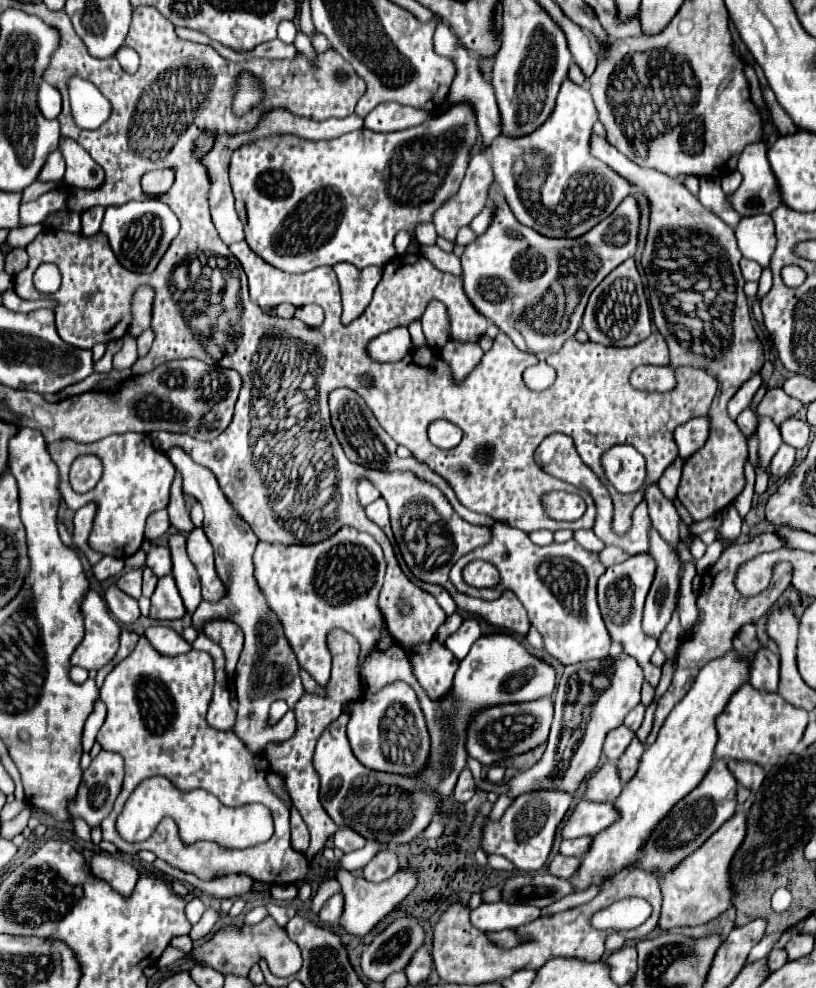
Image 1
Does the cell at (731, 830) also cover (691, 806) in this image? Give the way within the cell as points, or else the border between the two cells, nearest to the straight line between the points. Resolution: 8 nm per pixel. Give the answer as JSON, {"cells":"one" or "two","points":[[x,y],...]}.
{"cells":"two","points":[[692,853],[695,853],[695,850],[698,850],[699,846],[702,846],[707,841],[707,838],[710,838],[711,834],[714,834],[736,812]]}

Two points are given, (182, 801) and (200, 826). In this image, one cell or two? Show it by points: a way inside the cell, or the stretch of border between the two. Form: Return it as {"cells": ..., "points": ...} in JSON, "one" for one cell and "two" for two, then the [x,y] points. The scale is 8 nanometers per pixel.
{"cells":"one","points":[[188,816]]}

